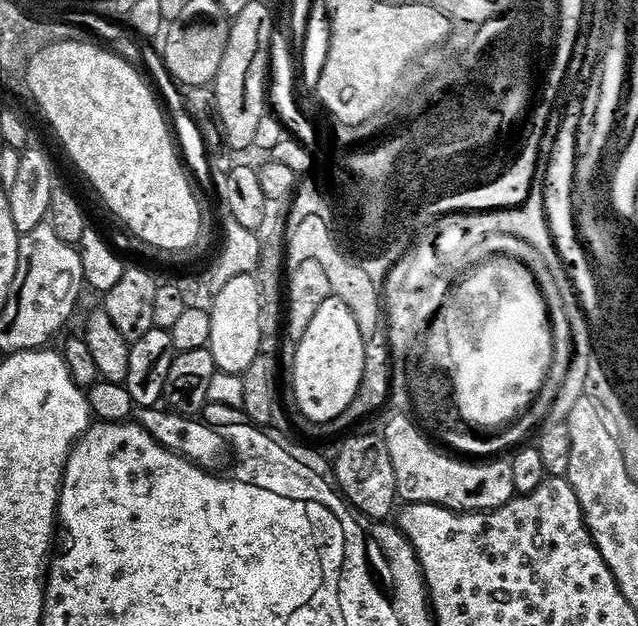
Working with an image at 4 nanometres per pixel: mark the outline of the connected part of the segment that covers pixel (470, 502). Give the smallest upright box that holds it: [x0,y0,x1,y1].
[382,416,517,512]

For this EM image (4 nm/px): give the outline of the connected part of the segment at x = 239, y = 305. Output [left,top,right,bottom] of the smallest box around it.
[207,275,260,374]

